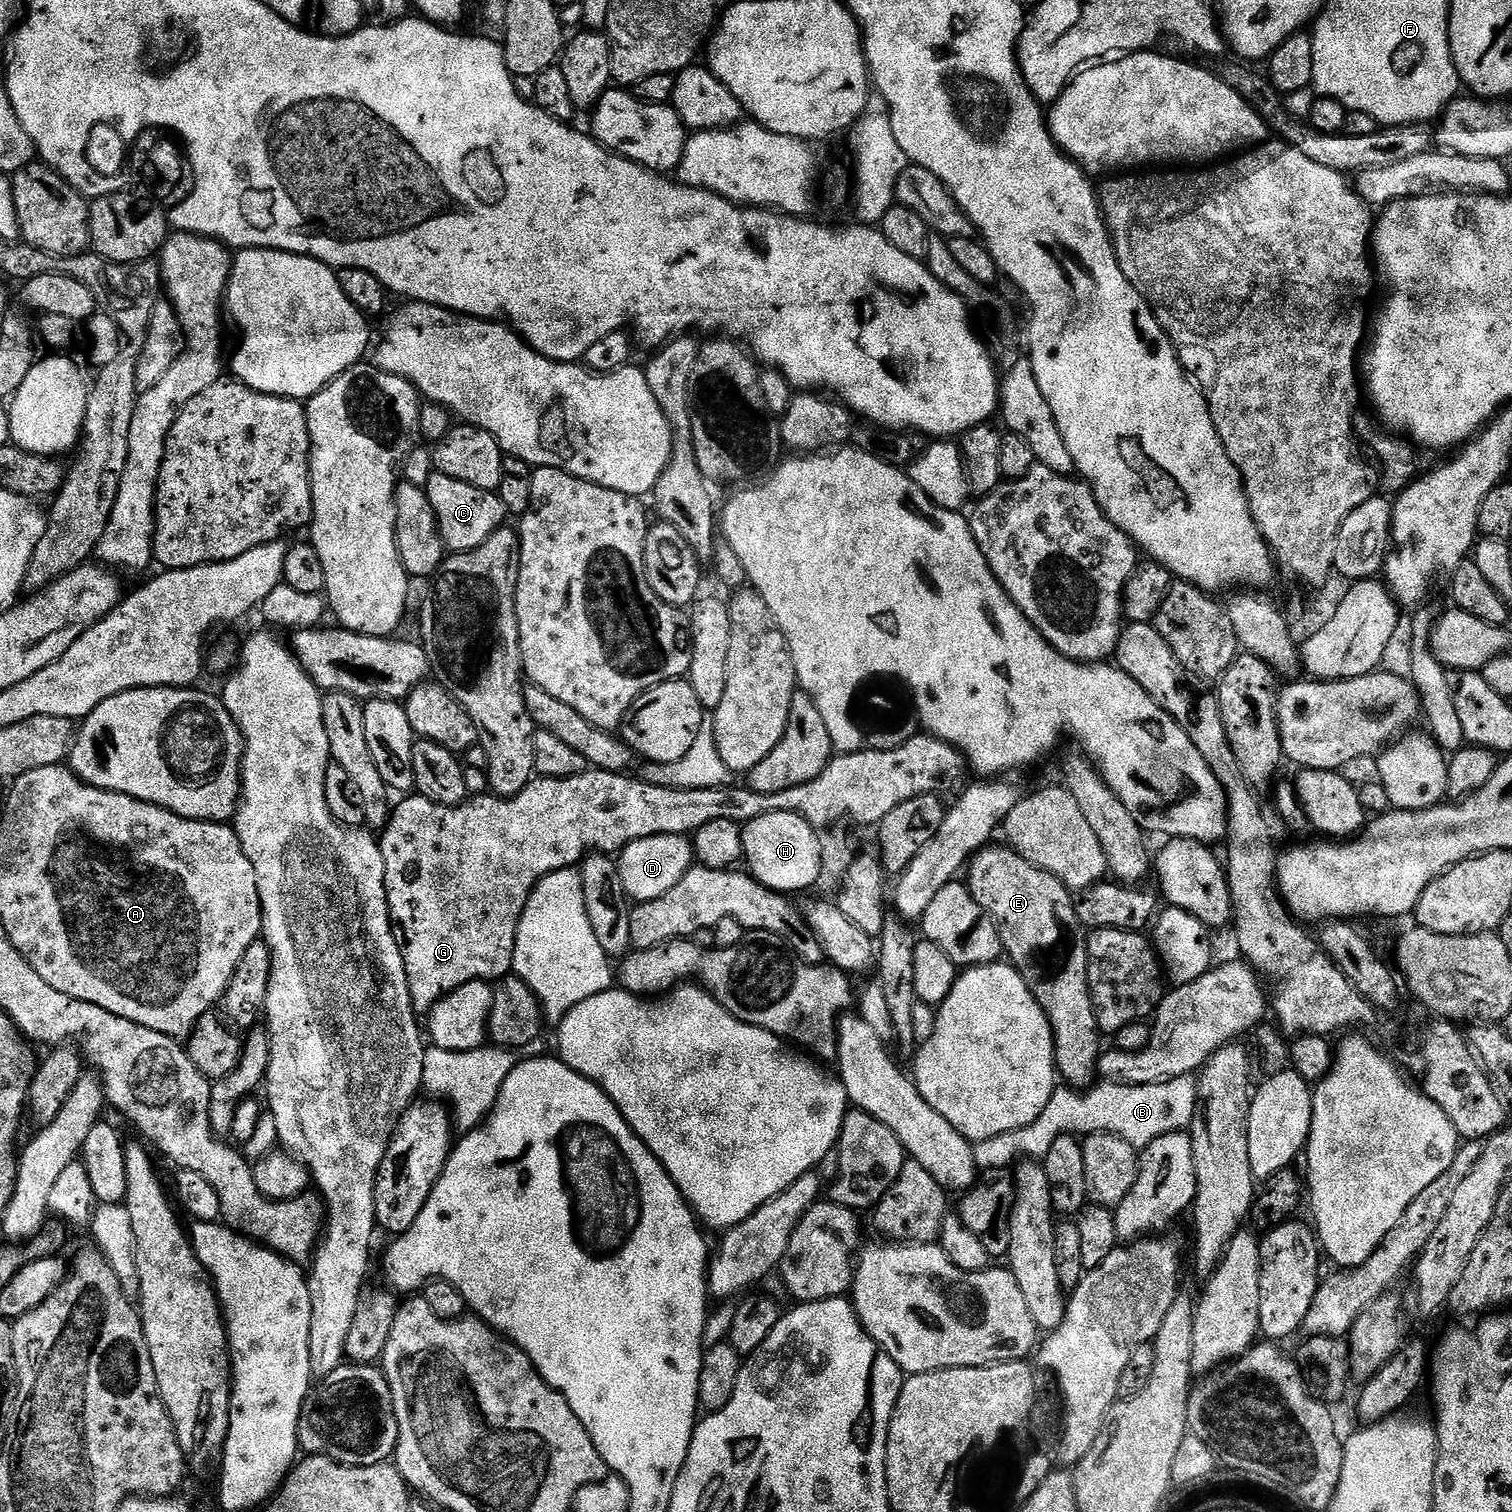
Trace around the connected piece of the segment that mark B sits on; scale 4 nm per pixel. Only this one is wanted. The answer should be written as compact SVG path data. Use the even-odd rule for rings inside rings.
M1192 1076L1174 1078L1150 1086L1100 1082L1084 1091L1060 1086L1050 1102L1046 1102L1046 1110L1042 1110L1042 1114L1038 1114L1038 1118L1030 1122L1030 1126L998 1134L998 1138L979 1141L975 1145L976 1165L982 1170L1011 1169L1025 1158L1043 1161L1044 1156L1050 1154L1050 1146L1054 1146L1060 1136L1083 1138L1099 1132L1126 1138L1126 1142L1143 1150L1147 1144L1154 1142L1154 1138L1191 1129L1197 1111L1196 1080Z

